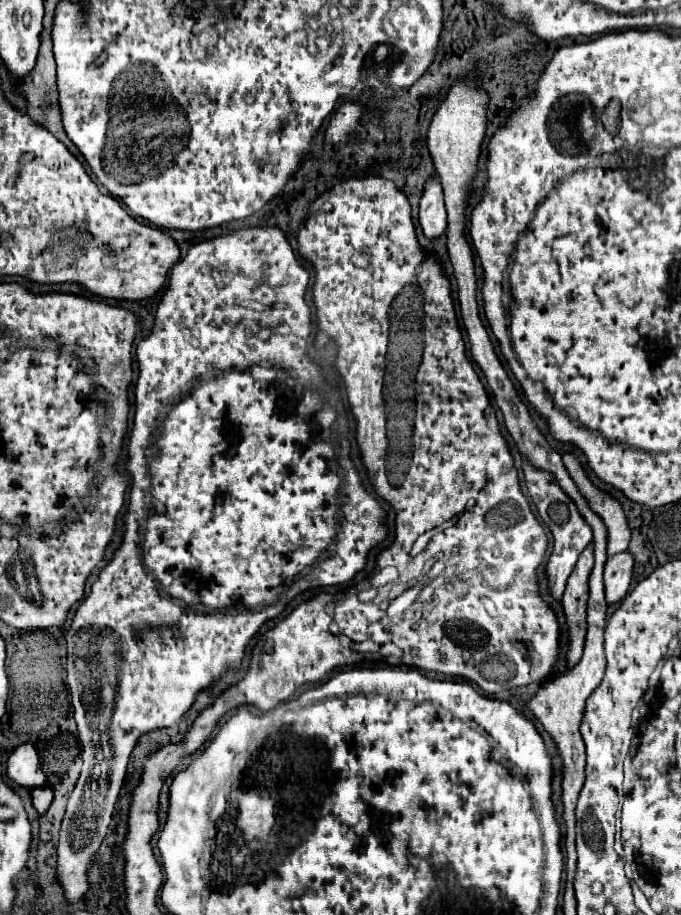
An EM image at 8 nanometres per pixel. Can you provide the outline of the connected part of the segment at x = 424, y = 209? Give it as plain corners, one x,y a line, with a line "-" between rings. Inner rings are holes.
432,177
424,185
424,195
420,199
420,227
428,239
434,239
446,231
446,209
442,183

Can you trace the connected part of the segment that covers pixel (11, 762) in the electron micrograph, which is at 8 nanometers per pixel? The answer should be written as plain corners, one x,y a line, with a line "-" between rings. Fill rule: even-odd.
30,741
18,745
12,751
12,755
8,757
6,765
8,765
8,769
6,769
8,777
24,787
34,789
34,787
44,787
48,783
48,777
42,771
38,747

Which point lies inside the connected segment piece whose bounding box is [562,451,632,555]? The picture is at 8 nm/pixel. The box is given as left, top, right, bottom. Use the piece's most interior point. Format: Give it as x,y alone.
604,504

